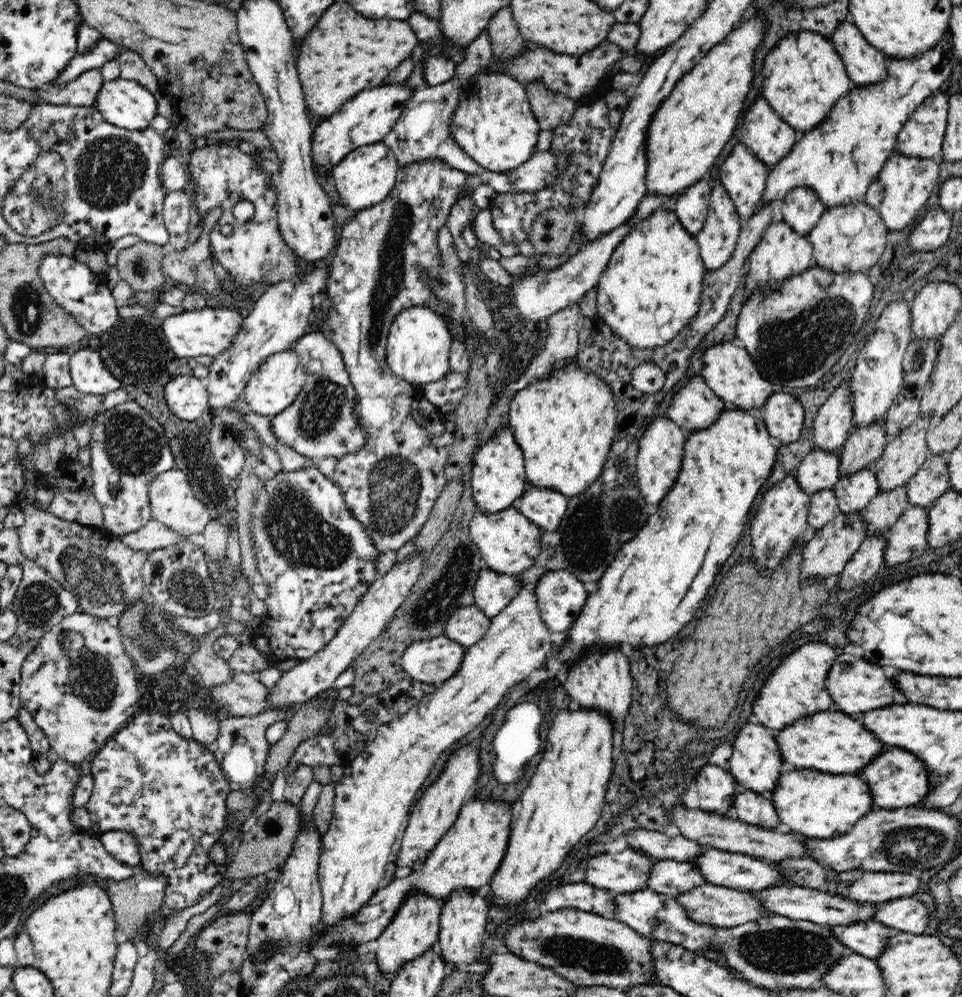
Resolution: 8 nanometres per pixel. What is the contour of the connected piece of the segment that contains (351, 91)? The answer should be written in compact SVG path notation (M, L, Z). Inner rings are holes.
M346 2L332 4L295 49L298 50L295 62L306 109L316 116L329 117L360 90L383 84L388 73L408 59L416 44L418 39L406 22L388 18L370 20Z

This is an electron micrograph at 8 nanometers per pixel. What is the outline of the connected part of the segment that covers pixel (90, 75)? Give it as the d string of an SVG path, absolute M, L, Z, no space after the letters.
M99 69L82 72L76 80L62 87L37 89L37 96L53 105L92 106L100 86L105 81Z

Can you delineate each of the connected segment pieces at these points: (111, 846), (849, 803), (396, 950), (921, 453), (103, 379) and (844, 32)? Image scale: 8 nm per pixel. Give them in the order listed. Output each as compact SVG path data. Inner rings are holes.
M108 830L100 834L100 841L114 859L136 867L141 862L140 843L131 832Z
M796 769L782 774L772 802L778 810L780 822L810 838L838 838L852 830L852 826L868 812L876 810L868 784L850 774L824 774L820 770Z
M410 895L400 908L400 912L393 918L386 930L377 938L378 949L375 952L375 961L380 971L389 979L394 980L404 965L421 957L426 951L437 948L439 940L442 903L433 900L428 895Z
M918 417L916 422L888 441L882 456L872 464L880 493L904 487L929 456L926 436L931 423Z
M90 349L77 350L69 361L73 388L83 394L104 396L119 390L119 381L106 370L100 354Z
M849 20L840 24L830 38L844 63L853 86L868 86L885 81L888 58L870 45Z

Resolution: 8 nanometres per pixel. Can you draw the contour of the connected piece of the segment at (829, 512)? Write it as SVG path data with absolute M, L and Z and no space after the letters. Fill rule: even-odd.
M824 489L811 494L808 510L809 534L819 531L840 513L836 495L833 489Z

